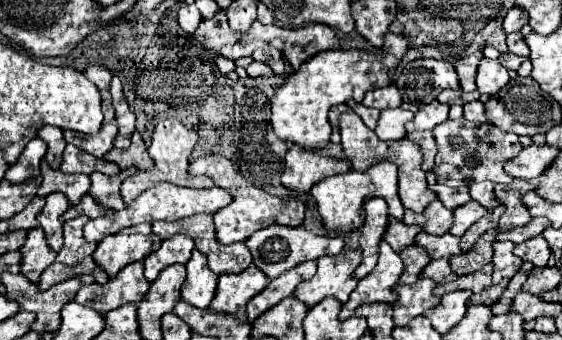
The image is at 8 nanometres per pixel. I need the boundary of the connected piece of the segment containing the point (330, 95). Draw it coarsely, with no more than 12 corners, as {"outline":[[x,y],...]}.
{"outline":[[410,48],[324,50],[272,98],[272,128],[306,150],[330,142],[328,110],[382,88]]}

